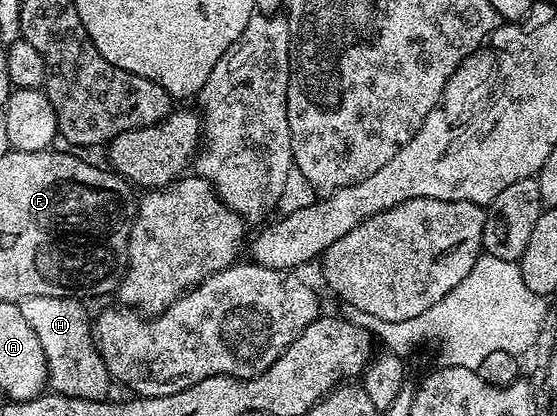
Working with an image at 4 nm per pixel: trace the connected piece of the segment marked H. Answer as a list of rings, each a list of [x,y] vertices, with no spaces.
[[[36,296],[20,301],[23,318],[39,337],[39,346],[47,358],[49,371],[48,387],[62,396],[78,396],[84,400],[95,400],[106,395],[111,377],[103,358],[93,343],[91,316],[85,313],[85,304],[71,298]]]

